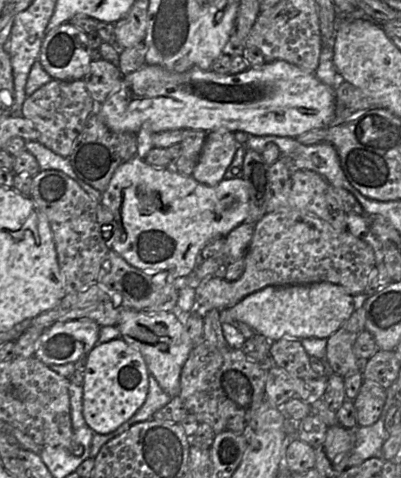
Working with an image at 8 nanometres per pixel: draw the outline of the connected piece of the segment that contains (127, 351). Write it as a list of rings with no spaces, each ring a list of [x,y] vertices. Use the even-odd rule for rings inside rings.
[[[121,337],[97,343],[87,354],[84,372],[82,413],[86,424],[98,434],[115,431],[141,408],[148,385],[148,368],[138,350]]]

